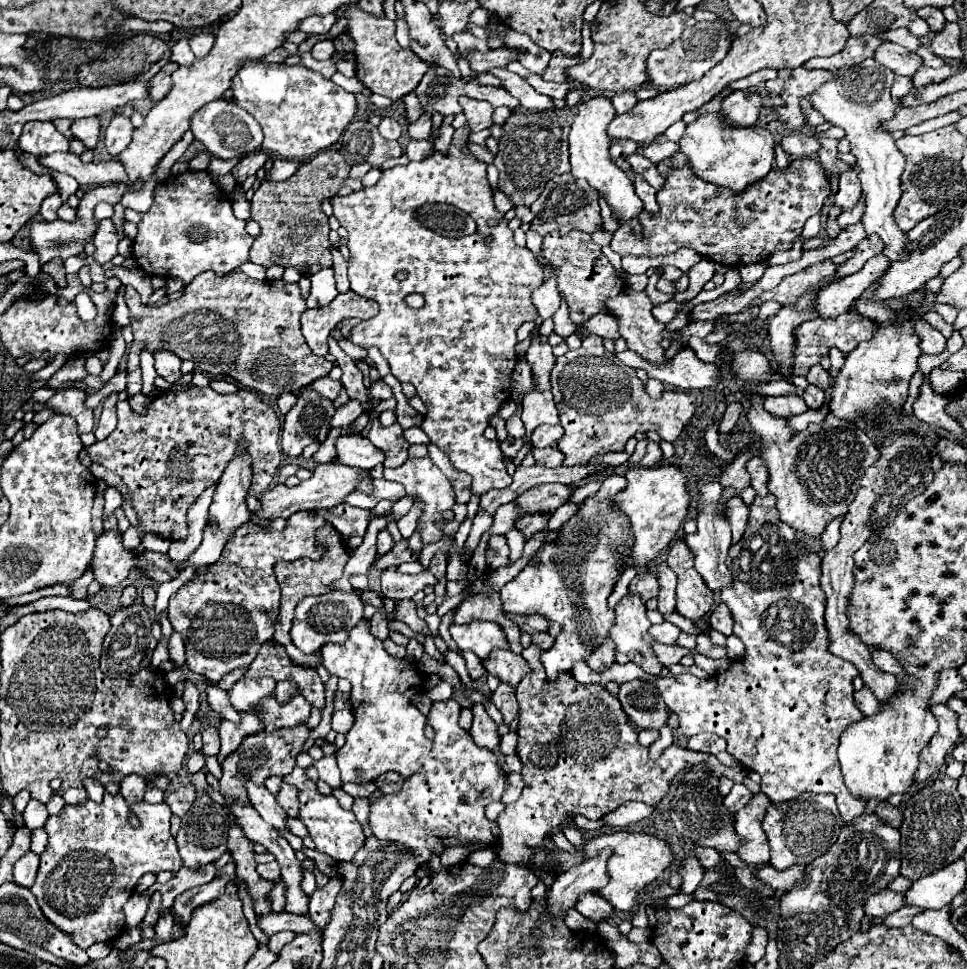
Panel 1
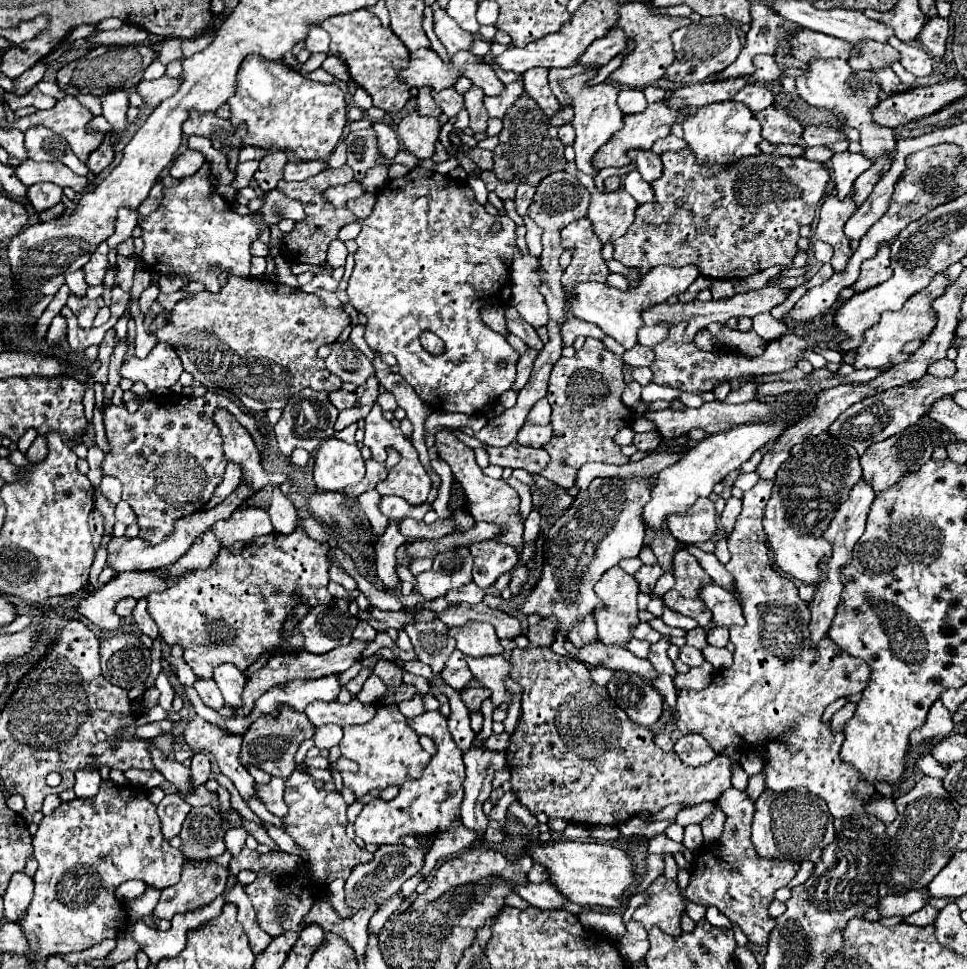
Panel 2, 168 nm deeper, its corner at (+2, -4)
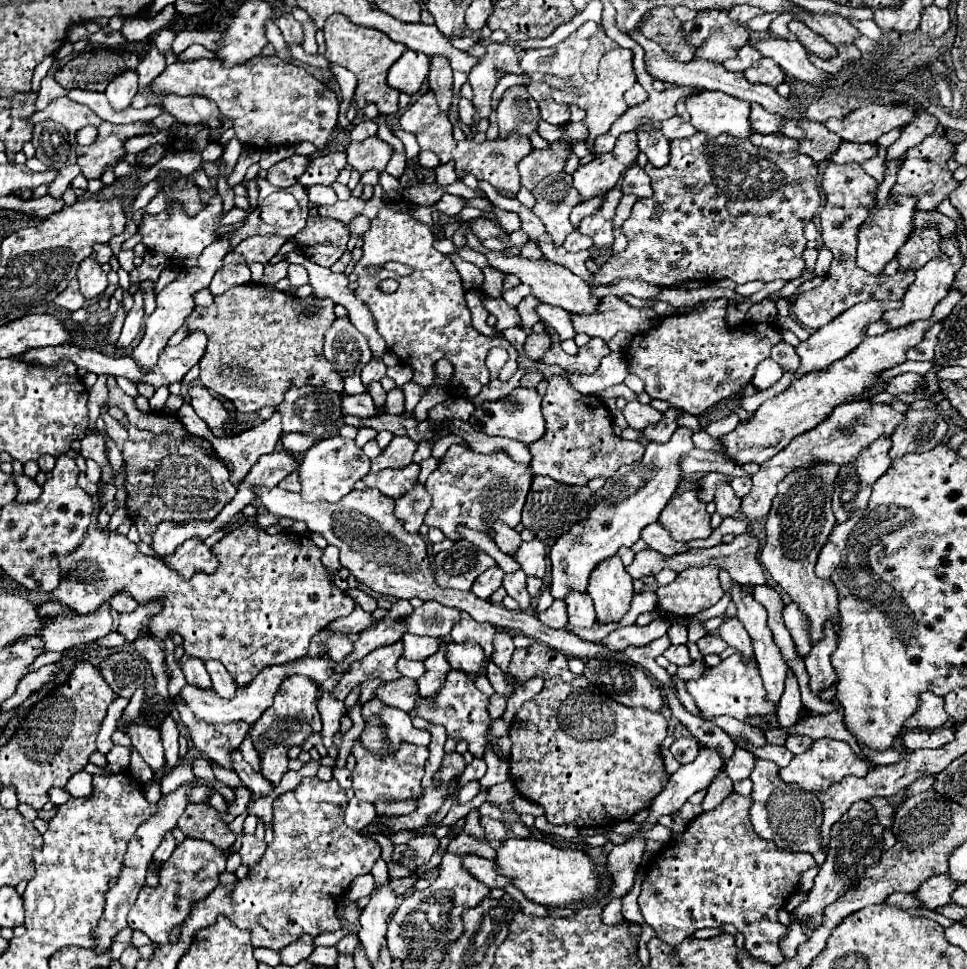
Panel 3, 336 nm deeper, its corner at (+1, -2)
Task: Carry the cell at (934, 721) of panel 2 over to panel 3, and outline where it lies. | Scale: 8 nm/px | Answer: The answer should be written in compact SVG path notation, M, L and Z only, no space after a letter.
M919 693L919 707L911 715L911 719L905 721L907 729L939 729L949 719L945 713L945 701L943 697L937 697L935 693Z

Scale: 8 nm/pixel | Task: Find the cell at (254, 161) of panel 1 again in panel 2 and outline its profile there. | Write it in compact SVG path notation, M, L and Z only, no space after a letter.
M274 151L264 159L260 159L260 167L254 173L254 179L258 181L262 191L270 191L278 185L278 181L282 179L282 167L286 165L286 161L288 157L284 151Z

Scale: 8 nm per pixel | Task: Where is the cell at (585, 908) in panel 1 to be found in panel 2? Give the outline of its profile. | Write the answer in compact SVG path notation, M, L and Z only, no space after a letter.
M526 883L522 887L514 887L514 893L538 909L564 909L568 903L554 883Z

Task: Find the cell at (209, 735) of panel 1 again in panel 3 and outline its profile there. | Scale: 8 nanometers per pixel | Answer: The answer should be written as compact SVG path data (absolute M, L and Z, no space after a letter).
M185 783L175 793L167 795L167 797L161 797L159 803L157 803L157 813L153 813L143 825L139 825L137 833L129 841L127 853L125 853L125 859L123 859L121 875L117 879L117 885L113 889L109 889L109 893L107 893L107 899L105 899L107 903L105 903L103 915L101 915L99 925L95 927L95 933L93 933L93 939L95 939L93 951L95 953L107 953L111 949L111 941L113 941L115 933L119 933L121 929L127 927L127 913L129 913L131 905L135 903L135 897L137 897L139 889L145 885L145 873L147 873L147 865L151 863L151 855L157 849L159 841L165 837L165 833L171 831L173 827L177 827L177 819L183 813L183 809L187 807L187 793L189 791L191 791L191 785Z

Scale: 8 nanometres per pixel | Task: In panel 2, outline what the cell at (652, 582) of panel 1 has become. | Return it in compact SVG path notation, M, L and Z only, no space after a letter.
M642 565L638 573L634 573L634 579L640 583L640 593L652 593L658 577L662 575L662 567L660 565L654 565L654 567L648 567L648 565Z

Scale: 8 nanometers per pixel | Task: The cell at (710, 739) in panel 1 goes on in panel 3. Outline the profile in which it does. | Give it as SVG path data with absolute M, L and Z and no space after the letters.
M681 737L681 739L675 739L675 743L671 745L669 751L673 753L673 757L681 765L685 765L685 763L691 763L697 757L699 745L697 745L697 741L693 737Z

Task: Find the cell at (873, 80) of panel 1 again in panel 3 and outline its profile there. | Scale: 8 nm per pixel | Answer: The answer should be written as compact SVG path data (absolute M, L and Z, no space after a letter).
M767 37L767 39L761 39L761 41L753 43L753 47L763 57L773 59L787 75L793 75L795 79L819 85L819 83L823 83L829 77L825 71L817 69L809 61L809 53L807 53L807 49L799 41Z

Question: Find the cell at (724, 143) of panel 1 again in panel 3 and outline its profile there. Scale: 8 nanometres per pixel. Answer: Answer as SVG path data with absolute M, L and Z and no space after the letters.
M699 91L685 99L691 123L697 131L711 137L729 133L733 137L749 139L749 103L721 91Z

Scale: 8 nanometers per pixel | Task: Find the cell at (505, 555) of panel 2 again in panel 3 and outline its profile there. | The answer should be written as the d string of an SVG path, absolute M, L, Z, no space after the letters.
M501 567L487 569L483 575L477 577L477 581L475 581L475 585L471 587L471 591L473 591L479 599L489 599L491 593L495 593L495 589L501 587L501 581L503 581L503 571L501 571Z

